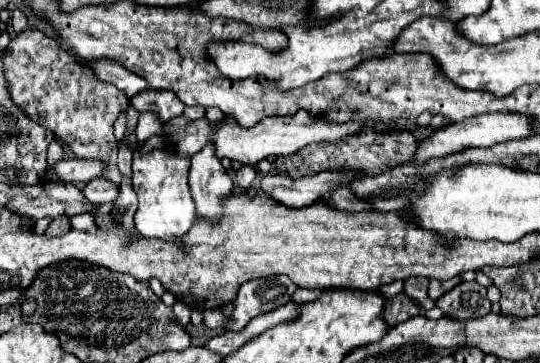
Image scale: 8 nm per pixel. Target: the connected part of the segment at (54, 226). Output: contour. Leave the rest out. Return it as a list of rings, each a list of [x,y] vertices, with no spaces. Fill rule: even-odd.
[[[62,216],[60,220],[54,220],[44,234],[46,234],[46,236],[62,236],[62,234],[66,234],[68,230],[70,230],[70,228],[68,228],[68,218]]]

